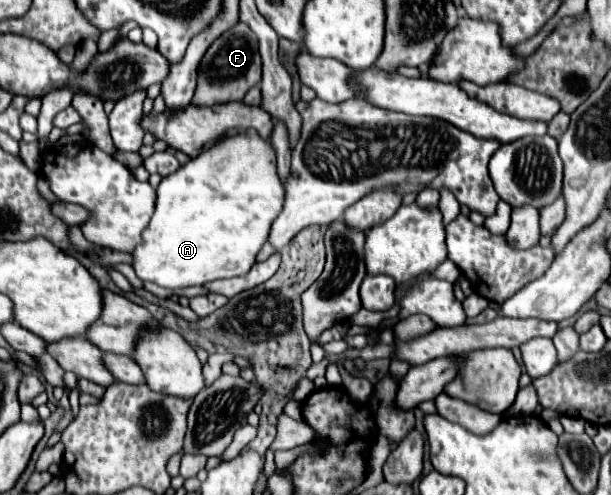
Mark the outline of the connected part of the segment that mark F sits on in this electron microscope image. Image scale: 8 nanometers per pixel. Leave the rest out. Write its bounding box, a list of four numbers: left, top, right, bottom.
[192,23,262,107]

